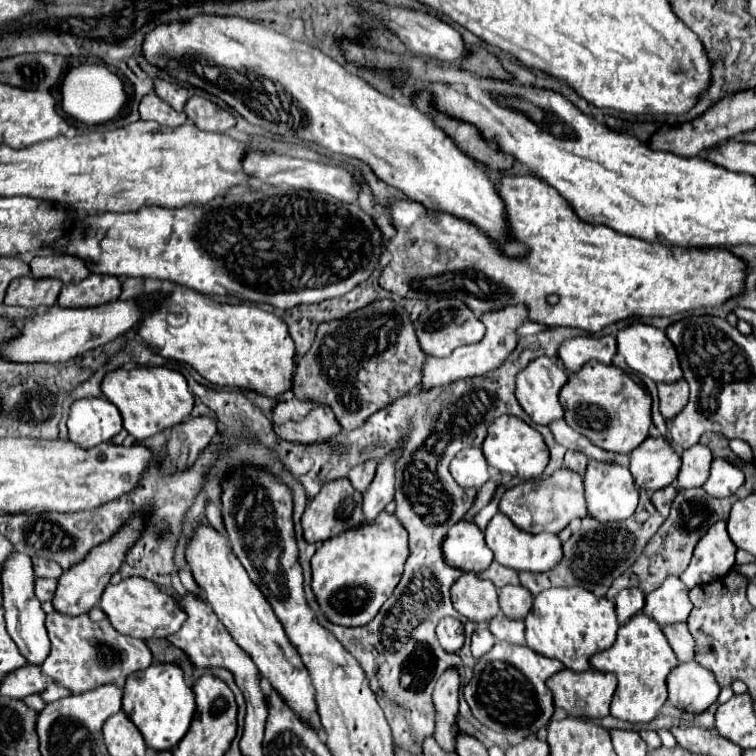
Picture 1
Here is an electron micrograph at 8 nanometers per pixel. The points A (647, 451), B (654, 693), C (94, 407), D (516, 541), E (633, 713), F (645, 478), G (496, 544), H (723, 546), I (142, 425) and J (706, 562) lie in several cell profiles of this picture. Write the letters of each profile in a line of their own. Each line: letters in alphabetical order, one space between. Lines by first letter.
A F
B E
C
D G
H J
I

